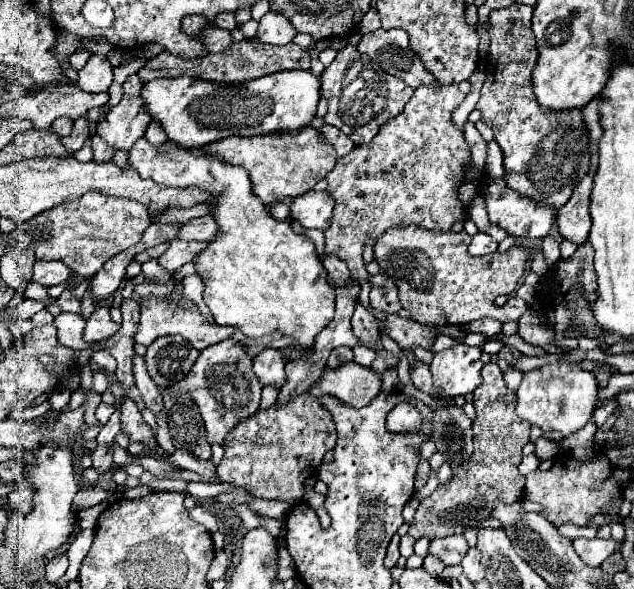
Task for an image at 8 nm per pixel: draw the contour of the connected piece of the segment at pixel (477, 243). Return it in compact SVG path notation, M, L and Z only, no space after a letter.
M477 232L469 244L469 254L471 256L483 256L483 254L495 252L495 248L497 248L497 242L489 234Z

